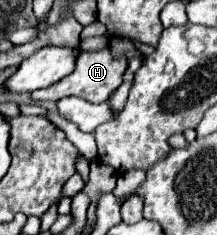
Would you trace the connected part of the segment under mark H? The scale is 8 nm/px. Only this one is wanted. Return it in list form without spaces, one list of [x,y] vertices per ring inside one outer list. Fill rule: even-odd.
[[[102,49],[102,51],[82,51],[76,59],[76,67],[70,75],[66,75],[64,79],[60,79],[56,85],[50,85],[48,89],[38,89],[32,93],[34,101],[60,101],[62,97],[80,97],[86,99],[90,103],[100,103],[106,101],[122,83],[122,75],[128,67],[128,59],[126,57],[112,57],[110,49]]]

